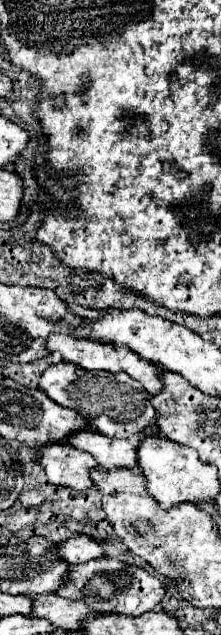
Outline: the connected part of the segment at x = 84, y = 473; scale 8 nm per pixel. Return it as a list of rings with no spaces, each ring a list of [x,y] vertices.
[[[44,445],[40,447],[38,463],[44,467],[48,479],[54,485],[70,487],[76,491],[88,491],[94,483],[90,471],[98,469],[98,461],[84,451],[68,445]]]

